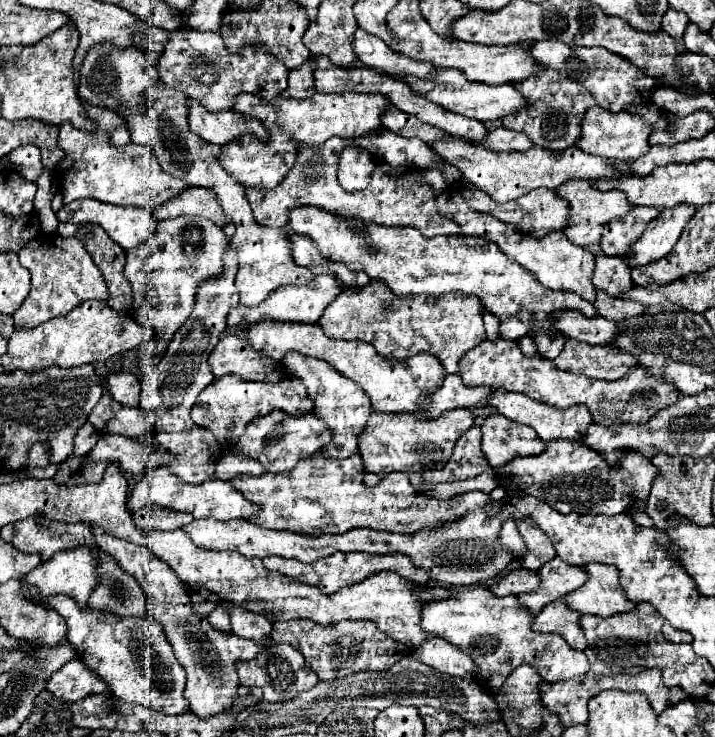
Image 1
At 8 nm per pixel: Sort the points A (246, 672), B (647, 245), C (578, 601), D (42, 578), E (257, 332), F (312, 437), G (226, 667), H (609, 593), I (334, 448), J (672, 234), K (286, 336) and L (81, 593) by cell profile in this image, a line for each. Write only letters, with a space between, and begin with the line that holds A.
A
B J
C H
D L
E K
F
G
I

